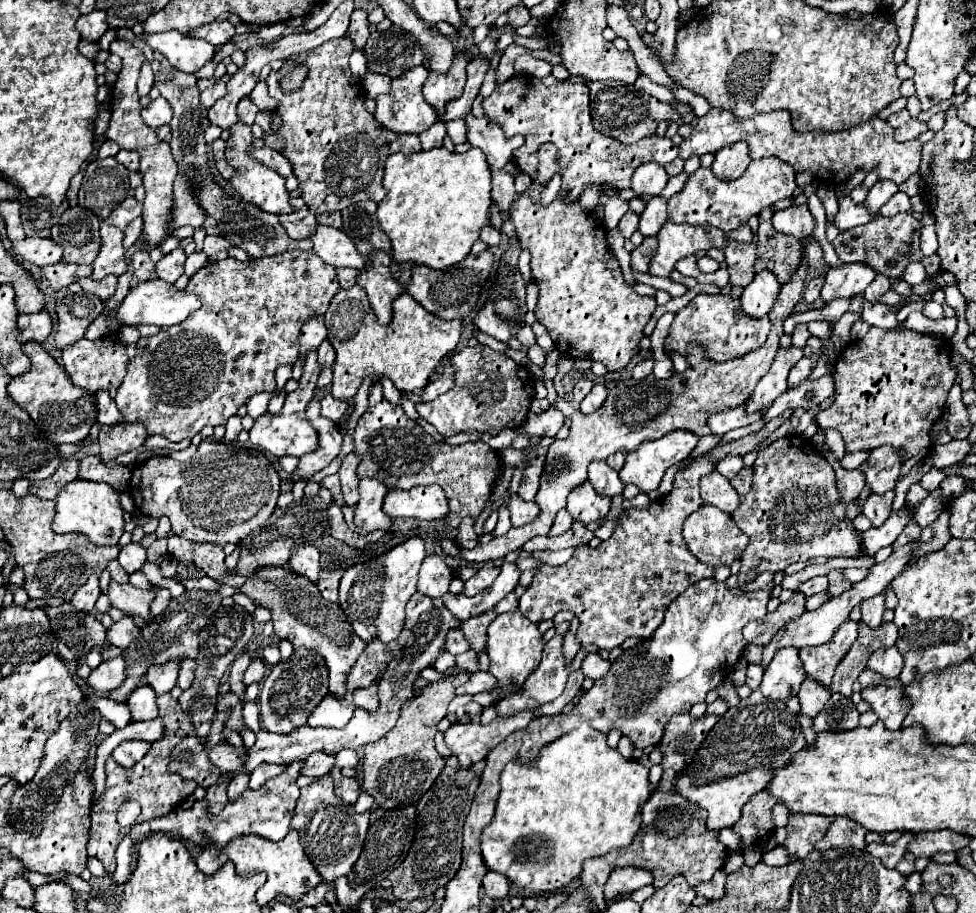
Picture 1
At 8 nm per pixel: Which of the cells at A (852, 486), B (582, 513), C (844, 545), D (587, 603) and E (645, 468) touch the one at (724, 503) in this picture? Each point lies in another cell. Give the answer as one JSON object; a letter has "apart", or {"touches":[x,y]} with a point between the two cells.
{"A":"apart","B":"apart","C":{"touches":[740,506]},"D":{"touches":[699,491]},"E":"apart"}

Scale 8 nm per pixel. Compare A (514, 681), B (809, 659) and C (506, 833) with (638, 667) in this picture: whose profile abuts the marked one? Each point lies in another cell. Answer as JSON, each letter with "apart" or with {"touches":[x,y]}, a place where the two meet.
{"A":"apart","B":"apart","C":{"touches":[567,733]}}

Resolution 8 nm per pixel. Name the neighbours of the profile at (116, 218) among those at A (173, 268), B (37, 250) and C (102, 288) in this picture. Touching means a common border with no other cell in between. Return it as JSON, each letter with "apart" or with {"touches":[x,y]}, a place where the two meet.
{"A":"apart","B":"apart","C":{"touches":[103,277]}}

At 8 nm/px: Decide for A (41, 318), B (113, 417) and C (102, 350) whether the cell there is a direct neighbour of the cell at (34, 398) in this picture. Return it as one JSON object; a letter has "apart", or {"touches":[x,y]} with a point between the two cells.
{"A":{"touches":[32,341]},"B":{"touches":[94,407]},"C":{"touches":[74,384]}}

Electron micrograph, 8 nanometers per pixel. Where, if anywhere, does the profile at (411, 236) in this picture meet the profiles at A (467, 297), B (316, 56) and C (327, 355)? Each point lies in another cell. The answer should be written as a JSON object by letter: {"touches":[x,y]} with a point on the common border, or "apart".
{"A":{"touches":[440,268]},"B":{"touches":[383,169]},"C":"apart"}

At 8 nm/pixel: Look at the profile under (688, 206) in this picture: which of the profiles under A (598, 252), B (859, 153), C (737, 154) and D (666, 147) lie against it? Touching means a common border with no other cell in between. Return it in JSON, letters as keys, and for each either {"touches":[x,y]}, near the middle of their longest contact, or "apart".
{"A":"apart","B":{"touches":[779,158]},"C":{"touches":[730,179]},"D":"apart"}

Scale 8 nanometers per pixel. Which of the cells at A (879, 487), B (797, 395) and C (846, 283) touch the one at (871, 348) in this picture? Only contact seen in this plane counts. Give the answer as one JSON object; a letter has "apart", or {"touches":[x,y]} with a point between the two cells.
{"A":{"touches":[893,448]},"B":{"touches":[834,383]},"C":"apart"}

